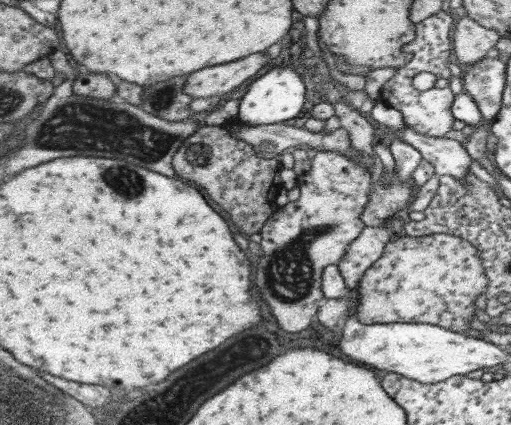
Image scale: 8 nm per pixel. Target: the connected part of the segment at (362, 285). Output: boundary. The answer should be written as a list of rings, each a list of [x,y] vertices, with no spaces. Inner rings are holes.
[[[431,234],[421,237],[395,236],[386,242],[382,254],[362,273],[355,287],[357,292],[356,316],[362,324],[402,323],[436,324],[462,335],[474,335],[468,322],[474,316],[474,298],[482,294],[487,278],[478,251],[460,238],[447,234]]]

